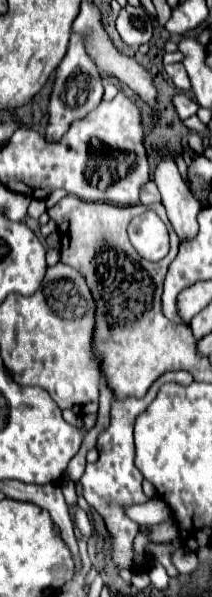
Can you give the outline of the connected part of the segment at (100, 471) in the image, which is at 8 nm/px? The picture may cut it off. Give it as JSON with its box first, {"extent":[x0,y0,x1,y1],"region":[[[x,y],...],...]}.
{"extent":[81,371,193,573],"region":[[[167,371],[163,373],[153,385],[151,389],[147,391],[145,397],[141,399],[135,399],[135,397],[127,397],[127,399],[113,399],[111,401],[111,423],[105,431],[99,433],[97,437],[97,451],[99,451],[99,459],[91,465],[87,465],[83,477],[81,477],[81,485],[83,485],[83,497],[85,501],[103,517],[105,521],[105,527],[109,531],[109,543],[111,543],[111,561],[115,563],[115,567],[119,571],[123,569],[131,569],[135,573],[141,573],[141,571],[147,571],[151,567],[151,555],[145,553],[145,555],[139,555],[135,549],[133,549],[133,541],[135,537],[139,535],[141,527],[131,521],[125,513],[125,509],[129,505],[135,505],[135,503],[145,503],[147,497],[143,495],[141,491],[141,483],[143,483],[143,475],[139,473],[139,469],[135,467],[133,463],[133,455],[135,455],[135,447],[133,447],[133,423],[135,423],[135,417],[139,413],[143,413],[147,409],[147,405],[155,399],[159,387],[163,383],[169,383],[169,381],[177,381],[181,385],[187,385],[193,381],[193,377],[187,373],[187,371]]]}

